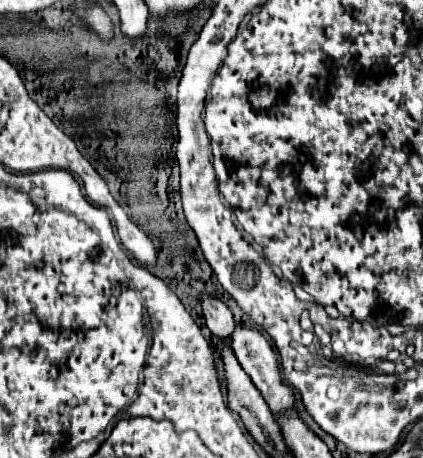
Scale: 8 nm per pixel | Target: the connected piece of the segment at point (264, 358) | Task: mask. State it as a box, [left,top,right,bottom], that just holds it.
[230,323,294,413]

